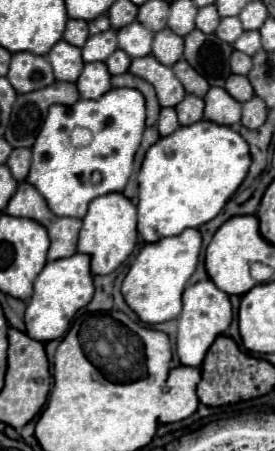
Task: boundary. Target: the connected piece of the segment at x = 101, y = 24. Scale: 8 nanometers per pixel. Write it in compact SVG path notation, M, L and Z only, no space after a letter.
M99 16L97 20L91 20L89 22L89 34L91 36L95 36L95 34L99 34L99 32L105 32L105 30L109 30L111 28L111 24L109 24L109 18L107 16Z

